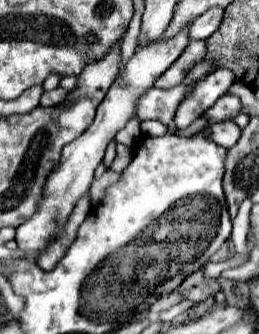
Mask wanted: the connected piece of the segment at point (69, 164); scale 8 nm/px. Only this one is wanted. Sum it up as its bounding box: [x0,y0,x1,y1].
[16,25,190,261]

